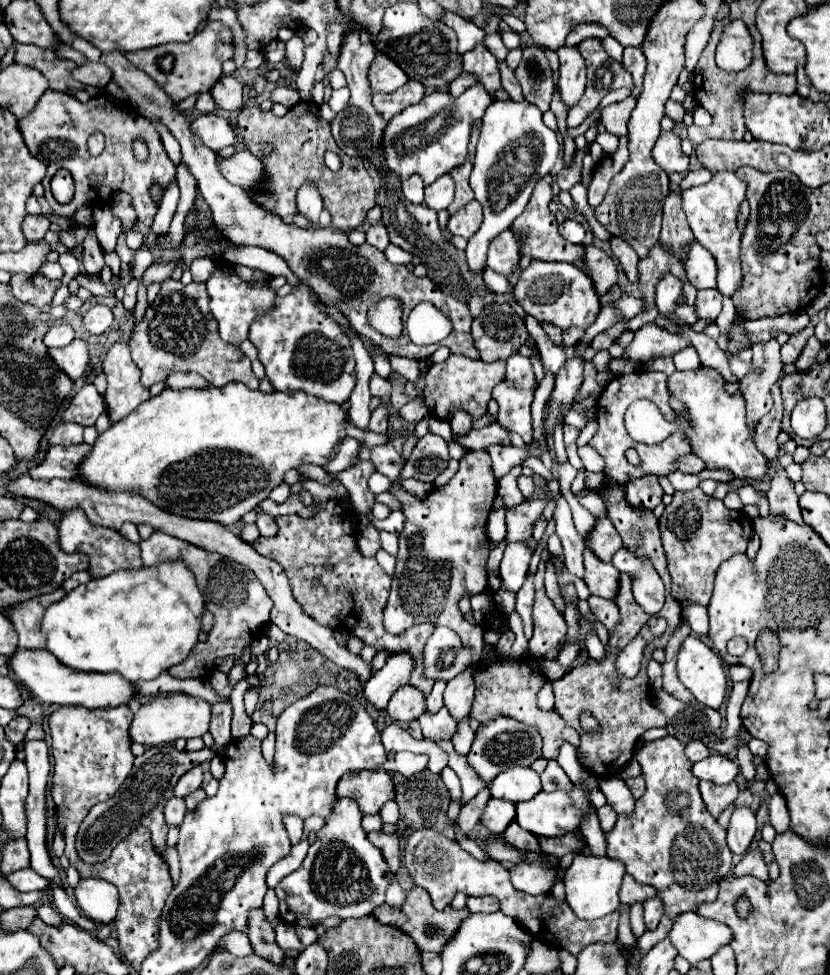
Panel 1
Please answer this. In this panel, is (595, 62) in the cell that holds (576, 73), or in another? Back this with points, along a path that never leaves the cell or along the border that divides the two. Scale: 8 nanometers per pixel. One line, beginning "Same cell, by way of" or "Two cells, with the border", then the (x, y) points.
Two cells, with the border (569, 109), (573, 108), (573, 105), (578, 104), (582, 99), (587, 82), (587, 68), (577, 47)

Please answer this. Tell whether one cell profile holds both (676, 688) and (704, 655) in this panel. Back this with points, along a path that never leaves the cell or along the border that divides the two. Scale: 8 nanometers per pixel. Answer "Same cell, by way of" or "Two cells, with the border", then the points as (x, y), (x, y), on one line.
Two cells, with the border (692, 634), (683, 641), (682, 647), (679, 649), (677, 673), (682, 684), (694, 695), (694, 699)

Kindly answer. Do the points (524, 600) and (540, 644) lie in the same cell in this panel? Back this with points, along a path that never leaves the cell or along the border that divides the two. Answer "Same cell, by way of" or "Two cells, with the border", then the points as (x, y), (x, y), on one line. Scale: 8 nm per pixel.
Two cells, with the border (529, 638), (533, 636), (532, 610), (535, 599), (535, 587), (533, 578)

